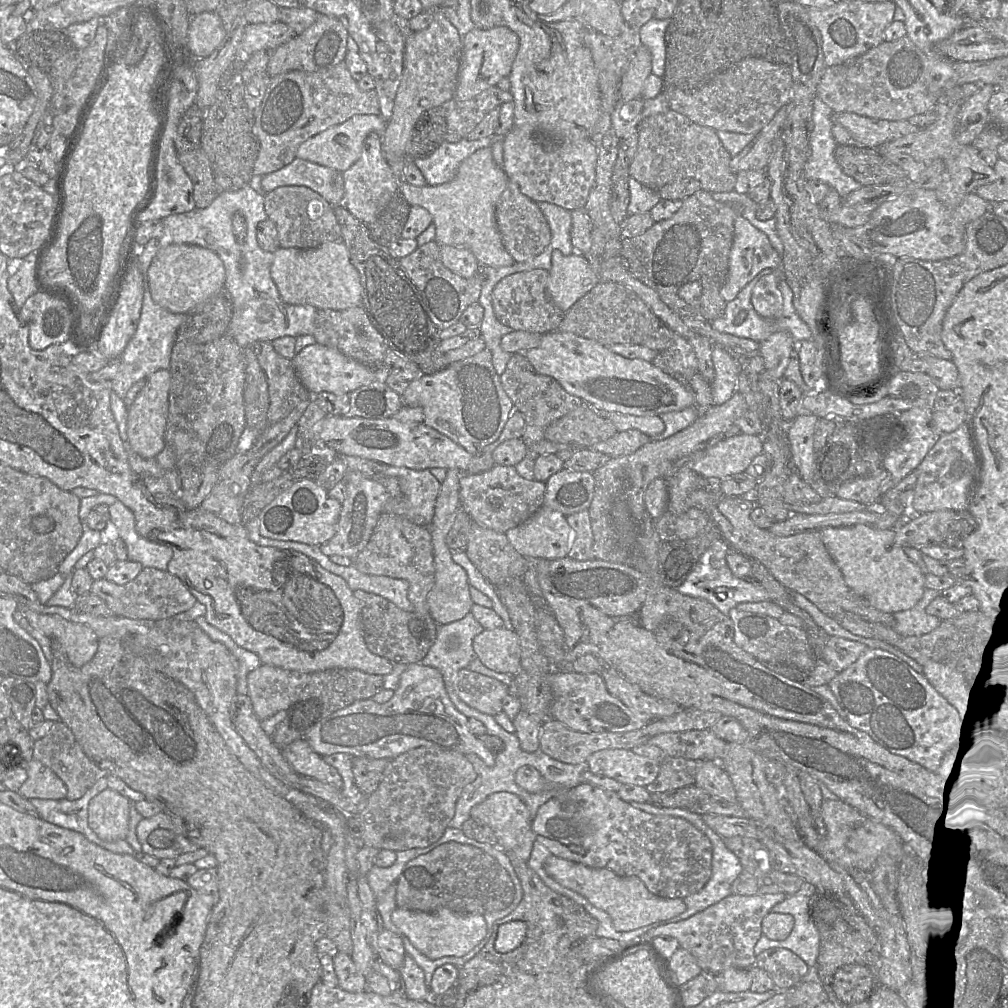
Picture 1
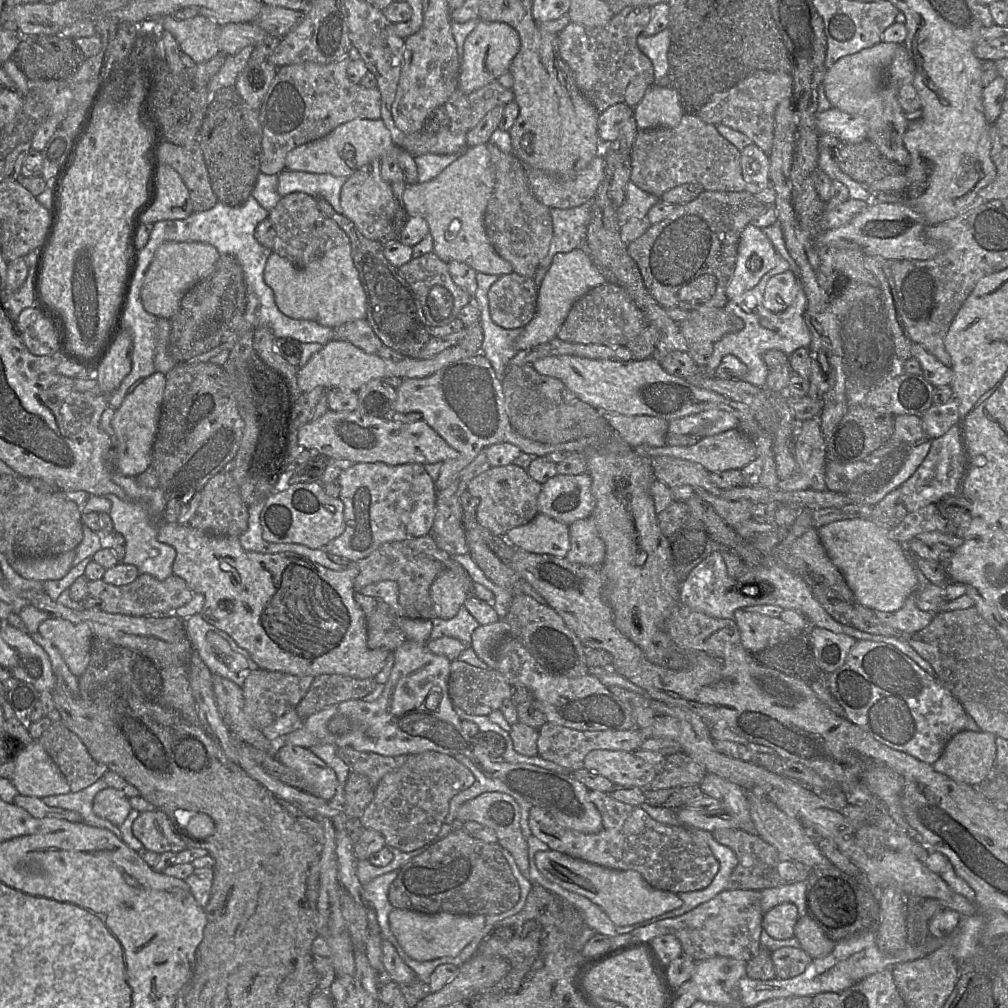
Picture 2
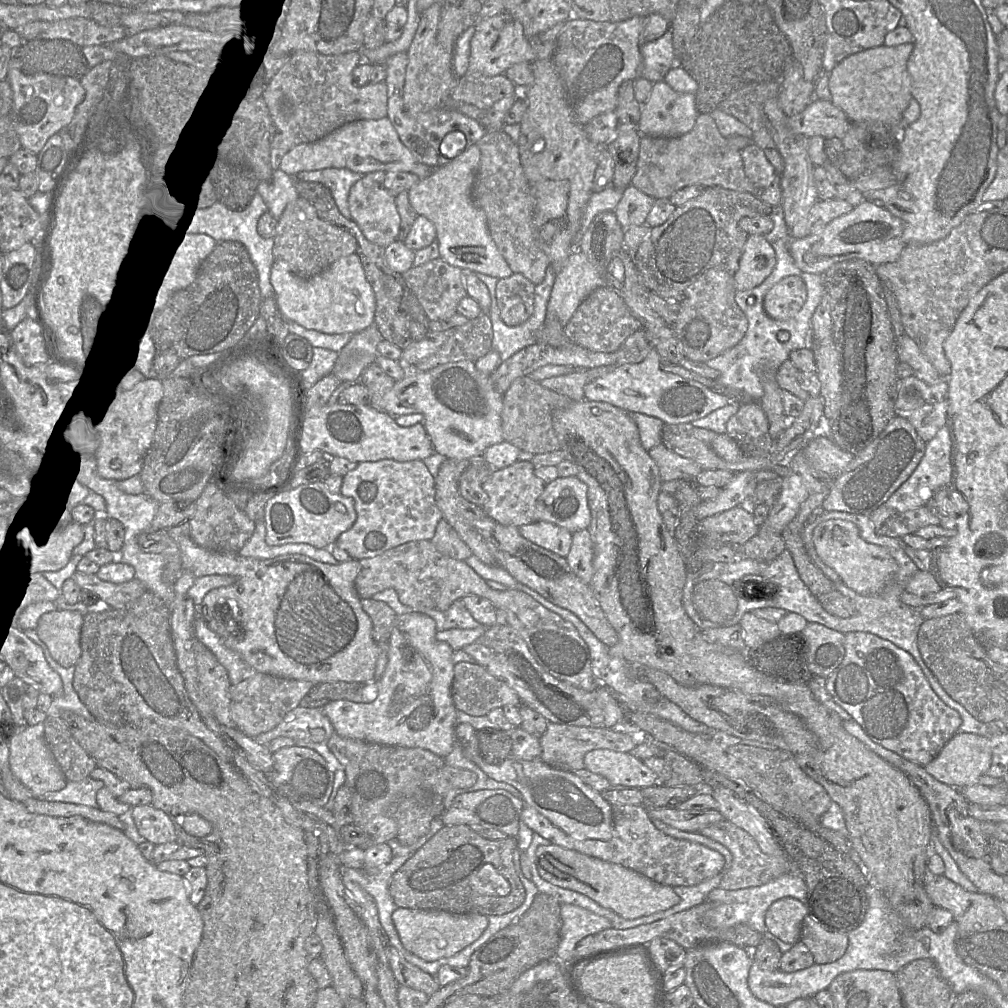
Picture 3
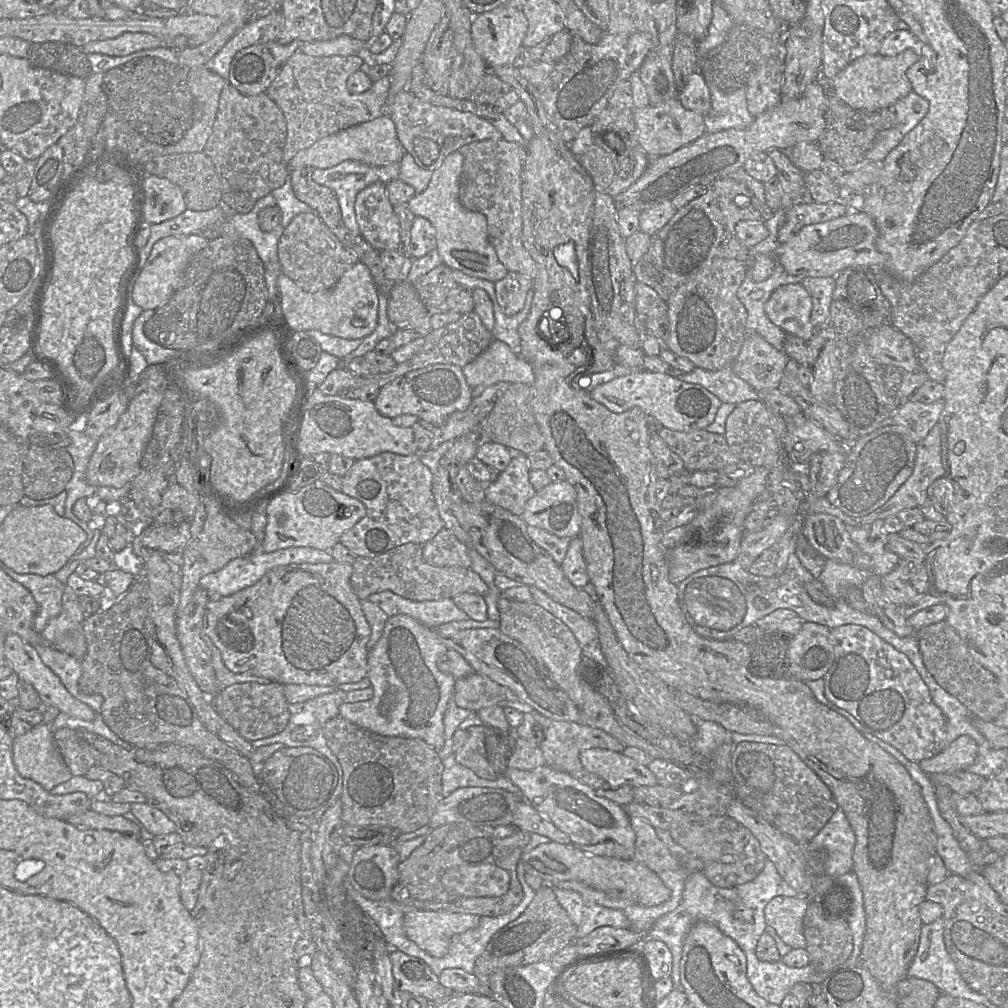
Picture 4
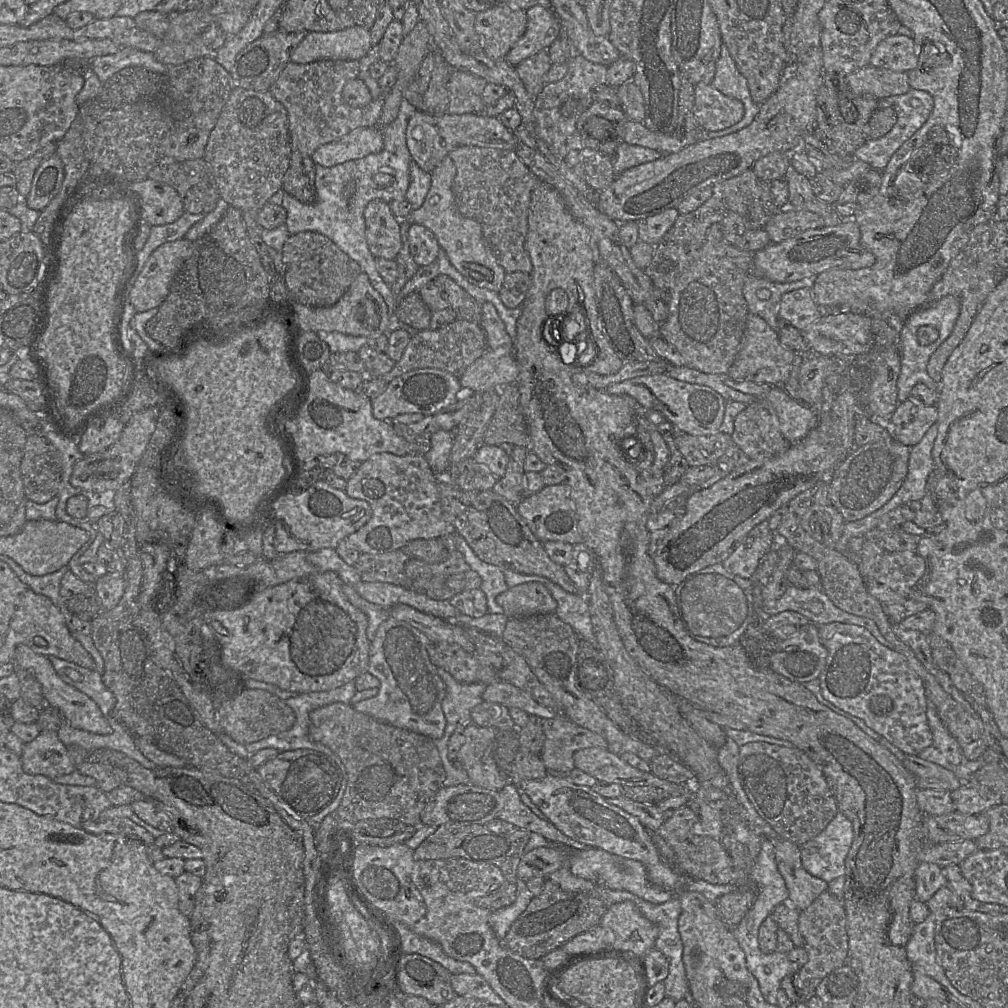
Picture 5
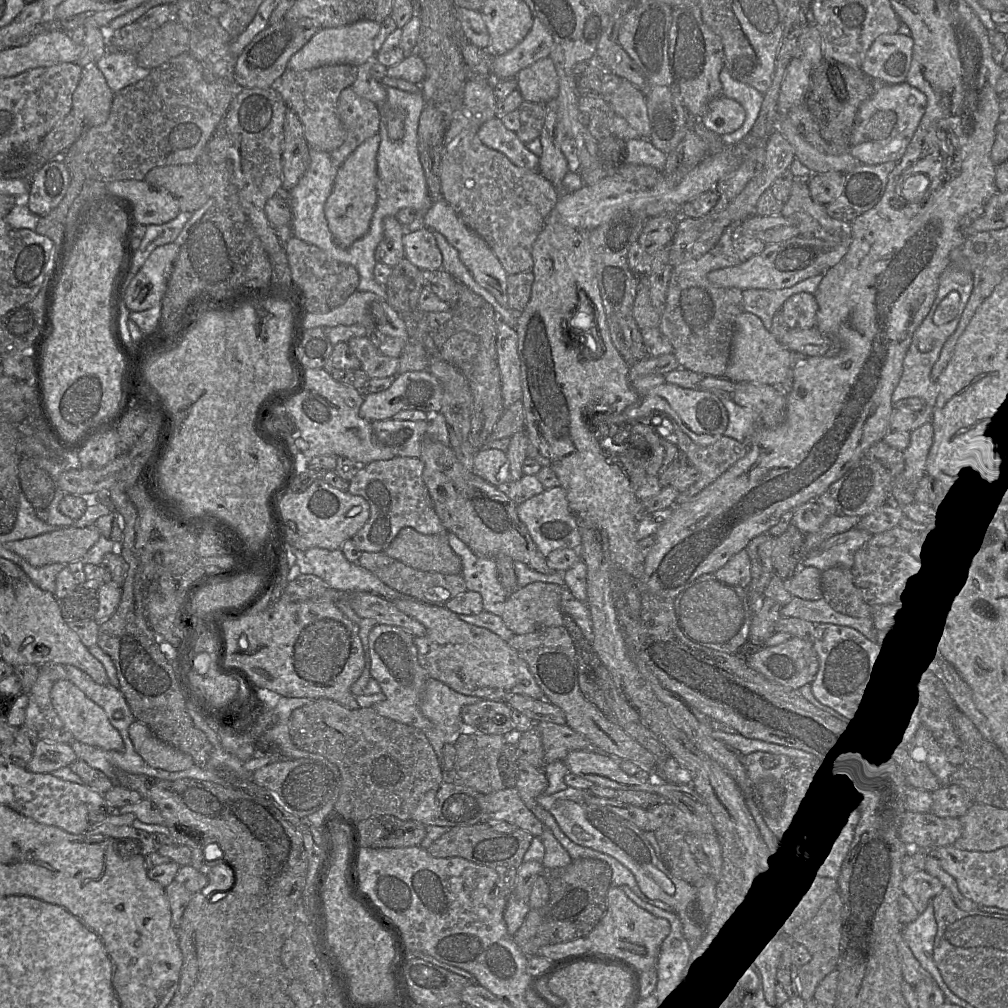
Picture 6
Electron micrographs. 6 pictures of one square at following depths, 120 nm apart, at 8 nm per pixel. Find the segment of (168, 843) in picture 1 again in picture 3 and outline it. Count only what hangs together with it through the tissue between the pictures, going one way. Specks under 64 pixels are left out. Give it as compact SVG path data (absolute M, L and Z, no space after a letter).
M152 805L131 807L138 833L154 845L178 842L174 824L162 810Z

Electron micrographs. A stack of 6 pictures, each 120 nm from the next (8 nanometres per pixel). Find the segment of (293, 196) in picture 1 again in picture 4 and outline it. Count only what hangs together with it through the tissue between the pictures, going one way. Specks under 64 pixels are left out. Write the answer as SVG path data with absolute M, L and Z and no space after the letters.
M316 212L296 215L284 229L278 242L278 260L282 273L292 279L304 291L311 293L331 288L347 270L360 261L357 254L341 243Z

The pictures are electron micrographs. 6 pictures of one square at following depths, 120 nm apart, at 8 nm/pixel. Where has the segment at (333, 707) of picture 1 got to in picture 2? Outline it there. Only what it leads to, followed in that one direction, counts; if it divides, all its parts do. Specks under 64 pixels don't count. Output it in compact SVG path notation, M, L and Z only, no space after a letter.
M340 674L314 678L308 692L296 706L298 716L305 720L314 713L348 700L360 700L376 688L374 678L357 679Z

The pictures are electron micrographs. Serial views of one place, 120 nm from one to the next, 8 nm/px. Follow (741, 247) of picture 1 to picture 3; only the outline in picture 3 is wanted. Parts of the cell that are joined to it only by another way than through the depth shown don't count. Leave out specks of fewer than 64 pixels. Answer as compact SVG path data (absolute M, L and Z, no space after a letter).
M749 235L739 261L739 269L733 275L737 291L759 286L773 271L776 255L763 235Z

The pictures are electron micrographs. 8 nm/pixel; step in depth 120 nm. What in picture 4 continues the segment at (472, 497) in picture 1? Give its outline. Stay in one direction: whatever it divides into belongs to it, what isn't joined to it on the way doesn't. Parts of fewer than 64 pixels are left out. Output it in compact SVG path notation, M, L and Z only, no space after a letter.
M525 454L512 458L506 469L486 489L486 501L521 516L527 501L536 493L529 481L529 472Z

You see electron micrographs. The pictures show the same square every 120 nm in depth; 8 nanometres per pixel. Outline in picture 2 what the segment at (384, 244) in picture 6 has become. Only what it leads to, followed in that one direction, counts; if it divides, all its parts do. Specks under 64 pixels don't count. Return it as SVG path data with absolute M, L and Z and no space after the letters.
M376 158L347 177L340 194L342 214L351 220L357 230L369 240L380 241L389 234L390 226L397 209L391 184L381 178L380 159Z

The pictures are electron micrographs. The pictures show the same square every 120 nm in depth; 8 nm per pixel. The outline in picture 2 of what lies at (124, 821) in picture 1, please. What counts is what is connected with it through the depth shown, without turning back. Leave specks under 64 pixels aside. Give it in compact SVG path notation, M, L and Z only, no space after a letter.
M108 787L95 795L92 810L98 817L119 827L123 824L132 808L129 799L120 791Z

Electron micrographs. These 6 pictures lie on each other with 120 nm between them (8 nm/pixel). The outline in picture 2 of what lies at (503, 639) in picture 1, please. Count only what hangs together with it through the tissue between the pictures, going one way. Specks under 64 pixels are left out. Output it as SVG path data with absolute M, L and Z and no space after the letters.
M505 620L480 625L472 634L471 647L479 659L485 662L489 668L493 668L493 649L502 638L509 634L510 625Z

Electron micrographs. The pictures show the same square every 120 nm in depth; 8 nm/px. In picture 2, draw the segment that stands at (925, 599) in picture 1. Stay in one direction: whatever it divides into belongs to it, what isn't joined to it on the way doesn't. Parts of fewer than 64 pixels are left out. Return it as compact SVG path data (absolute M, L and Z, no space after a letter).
M914 568L918 579L917 589L907 598L901 609L895 612L874 611L875 616L885 625L905 633L916 633L927 627L935 614L920 610L916 599L930 583L918 568Z

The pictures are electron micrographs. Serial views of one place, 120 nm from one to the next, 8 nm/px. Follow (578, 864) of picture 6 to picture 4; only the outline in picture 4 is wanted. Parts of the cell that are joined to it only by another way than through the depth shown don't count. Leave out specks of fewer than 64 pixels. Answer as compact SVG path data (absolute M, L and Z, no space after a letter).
M542 886L522 914L497 931L476 959L473 974L479 980L479 995L490 996L490 977L497 970L549 961L561 949L575 942L575 936L576 926L558 903L552 888Z

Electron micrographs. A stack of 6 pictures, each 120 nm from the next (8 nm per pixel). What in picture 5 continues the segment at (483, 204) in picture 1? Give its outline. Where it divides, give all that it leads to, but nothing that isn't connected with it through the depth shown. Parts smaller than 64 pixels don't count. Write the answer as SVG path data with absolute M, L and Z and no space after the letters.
M447 155L432 171L431 186L425 201L420 208L410 212L409 221L426 226L436 235L439 246L446 252L451 264L470 283L499 292L507 272L497 262L493 251L485 241L481 225L459 212L452 191L455 176L456 166Z

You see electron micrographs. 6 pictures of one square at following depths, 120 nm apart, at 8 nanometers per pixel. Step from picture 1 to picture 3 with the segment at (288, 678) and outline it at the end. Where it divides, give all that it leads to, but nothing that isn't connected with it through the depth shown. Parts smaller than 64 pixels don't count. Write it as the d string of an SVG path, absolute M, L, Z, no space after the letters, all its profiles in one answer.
M259 672L239 684L231 685L230 712L236 728L252 738L274 729L288 712L300 705L313 686L314 683L310 681L286 679Z

